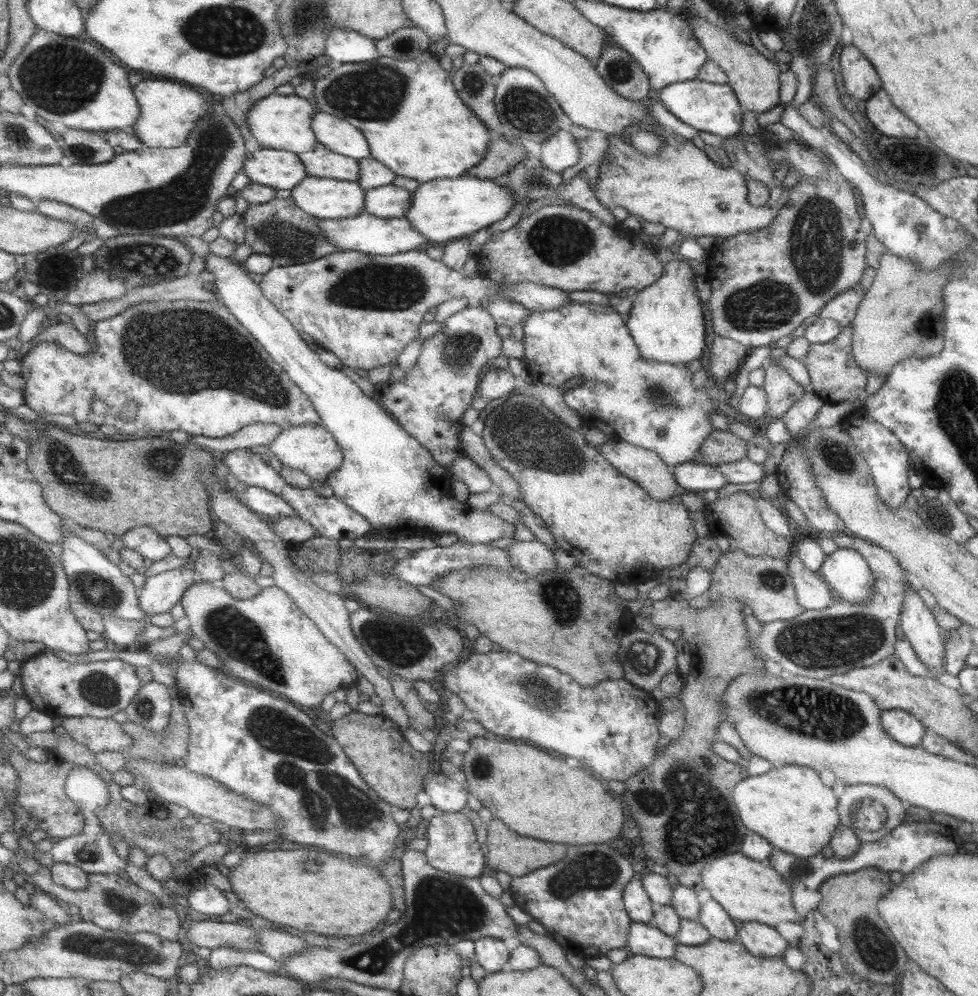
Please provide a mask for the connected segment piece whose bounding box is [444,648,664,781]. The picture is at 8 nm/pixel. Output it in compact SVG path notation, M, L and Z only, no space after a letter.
M504 648L500 652L494 650L488 654L475 652L461 665L448 668L444 676L445 687L464 698L472 718L488 730L498 732L497 736L530 740L548 750L580 758L582 764L592 768L592 772L606 781L623 781L632 777L654 760L663 747L664 741L658 732L662 715L660 702L625 678L605 680L593 687L585 687L573 675L566 674L558 667L546 666Z

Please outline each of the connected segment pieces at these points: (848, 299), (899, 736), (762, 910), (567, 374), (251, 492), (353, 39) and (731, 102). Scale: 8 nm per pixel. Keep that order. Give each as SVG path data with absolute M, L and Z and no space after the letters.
M855 284L852 288L835 294L822 307L818 313L818 318L830 318L839 322L840 326L846 327L857 314L858 307L864 298L867 290L860 284Z
M904 709L883 710L881 723L884 730L903 746L920 747L926 726Z
M743 852L709 862L701 870L705 895L711 896L734 919L740 922L761 922L775 927L782 922L800 922L802 919L792 904L792 887L766 861L752 860Z
M573 302L565 304L556 310L533 311L532 313L532 316L530 316L524 327L524 339L525 345L527 346L527 355L524 360L528 365L528 370L532 370L532 374L534 374L536 378L539 378L539 381L562 388L562 390L566 392L565 397L567 398L567 403L582 413L585 423L591 428L597 428L606 434L612 434L630 444L653 450L662 458L664 464L668 464L668 466L672 468L684 462L696 464L696 455L701 442L704 442L704 439L715 430L710 423L710 419L708 419L708 413L715 412L715 410L713 410L712 400L710 400L706 391L707 386L703 389L695 389L694 385L692 385L692 374L688 371L687 364L678 365L668 364L667 362L650 362L642 358L636 340L633 338L633 335L630 334L628 322L609 304L601 305L588 302Z
M261 487L248 488L244 493L243 501L254 512L270 520L277 521L282 517L299 516L299 513L294 510L294 506L288 500Z
M354 30L332 33L327 45L328 55L337 65L373 62L381 58L377 40Z
M698 78L673 82L659 90L660 102L680 121L697 131L716 134L724 138L734 138L743 130L743 111L734 89L728 84L704 82Z

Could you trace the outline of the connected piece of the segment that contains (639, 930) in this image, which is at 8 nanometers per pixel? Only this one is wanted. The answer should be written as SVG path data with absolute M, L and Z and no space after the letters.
M633 922L629 930L629 954L650 958L672 959L675 956L677 940L664 934L652 923Z

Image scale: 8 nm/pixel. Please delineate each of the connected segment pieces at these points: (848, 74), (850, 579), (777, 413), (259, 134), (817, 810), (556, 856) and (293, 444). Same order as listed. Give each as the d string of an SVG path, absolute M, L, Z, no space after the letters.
M845 45L840 54L840 67L847 93L858 100L867 101L882 89L882 81L868 62L868 58L852 45Z
M838 547L838 550L827 554L818 575L831 589L836 590L842 601L852 605L862 605L870 601L875 587L875 576L869 567L868 561L857 551L850 547Z
M777 362L767 363L762 388L768 395L766 416L774 420L781 416L808 390L802 388Z
M296 92L291 95L274 93L253 105L252 110L248 112L248 123L252 127L252 134L263 148L300 154L314 150L320 143L314 131L314 120L319 111L314 99L303 97Z
M779 765L771 768L768 774L738 782L734 804L746 828L766 838L776 849L800 858L820 853L829 844L835 826L841 823L836 791L826 786L820 774L807 766Z
M500 818L492 820L489 823L489 845L490 851L488 853L489 865L496 871L504 871L509 873L512 877L526 876L535 870L552 866L561 860L564 860L569 852L570 846L568 844L556 844L556 842L542 842L536 838L528 838L522 836L515 830L510 830L506 822L502 822Z
M306 424L285 429L272 444L262 445L254 450L258 454L275 454L283 465L302 470L323 483L329 482L330 476L341 470L346 460L341 443L324 424Z

